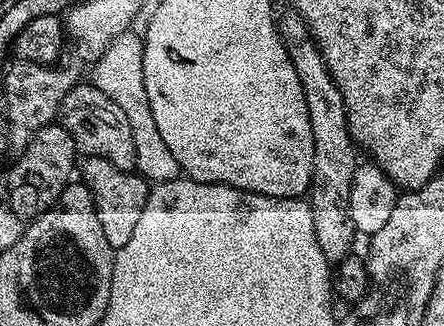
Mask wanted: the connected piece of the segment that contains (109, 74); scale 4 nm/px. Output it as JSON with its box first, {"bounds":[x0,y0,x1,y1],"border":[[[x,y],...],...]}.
{"bounds":[92,29,181,184],"border":[[[129,29],[109,44],[104,55],[100,57],[92,70],[92,84],[102,91],[108,99],[112,100],[128,118],[128,125],[132,130],[133,143],[136,146],[135,170],[139,176],[145,177],[147,182],[158,184],[160,182],[174,181],[181,176],[179,163],[172,151],[160,139],[156,121],[152,116],[152,109],[148,107],[148,93],[144,86],[144,51],[143,36],[135,30]]]}

